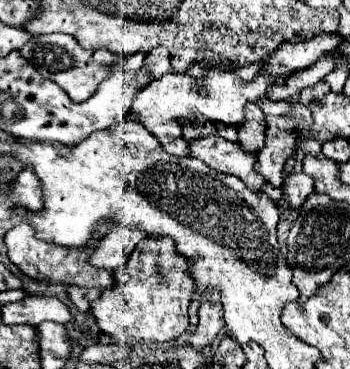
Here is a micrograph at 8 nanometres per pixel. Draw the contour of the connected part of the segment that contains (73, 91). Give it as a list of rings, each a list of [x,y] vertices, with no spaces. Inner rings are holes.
[[[40,34],[28,40],[22,48],[20,54],[34,64],[34,68],[48,80],[56,82],[60,88],[66,90],[66,94],[74,102],[84,102],[88,100],[98,82],[102,82],[106,76],[110,76],[114,70],[122,70],[124,58],[118,54],[112,54],[108,50],[84,50],[70,34]]]

